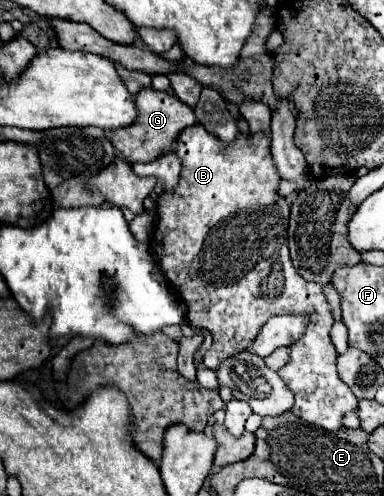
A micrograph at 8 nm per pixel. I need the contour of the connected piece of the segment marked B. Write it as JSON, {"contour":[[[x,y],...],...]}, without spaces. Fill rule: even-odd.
{"contour":[[[195,124],[195,128],[185,128],[175,144],[175,152],[183,164],[181,178],[175,186],[175,192],[165,192],[157,198],[159,220],[151,246],[159,258],[165,278],[173,288],[177,288],[179,296],[189,308],[187,322],[193,328],[209,330],[213,336],[213,344],[203,356],[203,364],[211,370],[219,368],[227,356],[243,352],[271,316],[307,314],[307,328],[303,336],[289,346],[289,362],[279,370],[279,376],[295,394],[295,404],[291,408],[293,414],[313,426],[337,432],[343,426],[343,414],[357,410],[357,398],[347,388],[347,384],[341,382],[335,368],[337,352],[329,336],[335,320],[323,294],[323,284],[303,280],[291,264],[287,248],[289,202],[277,194],[281,176],[275,168],[275,162],[271,160],[269,146],[271,142],[263,132],[249,136],[239,134],[235,144],[223,144],[223,140],[211,136],[211,132],[207,132],[201,124]]]}

